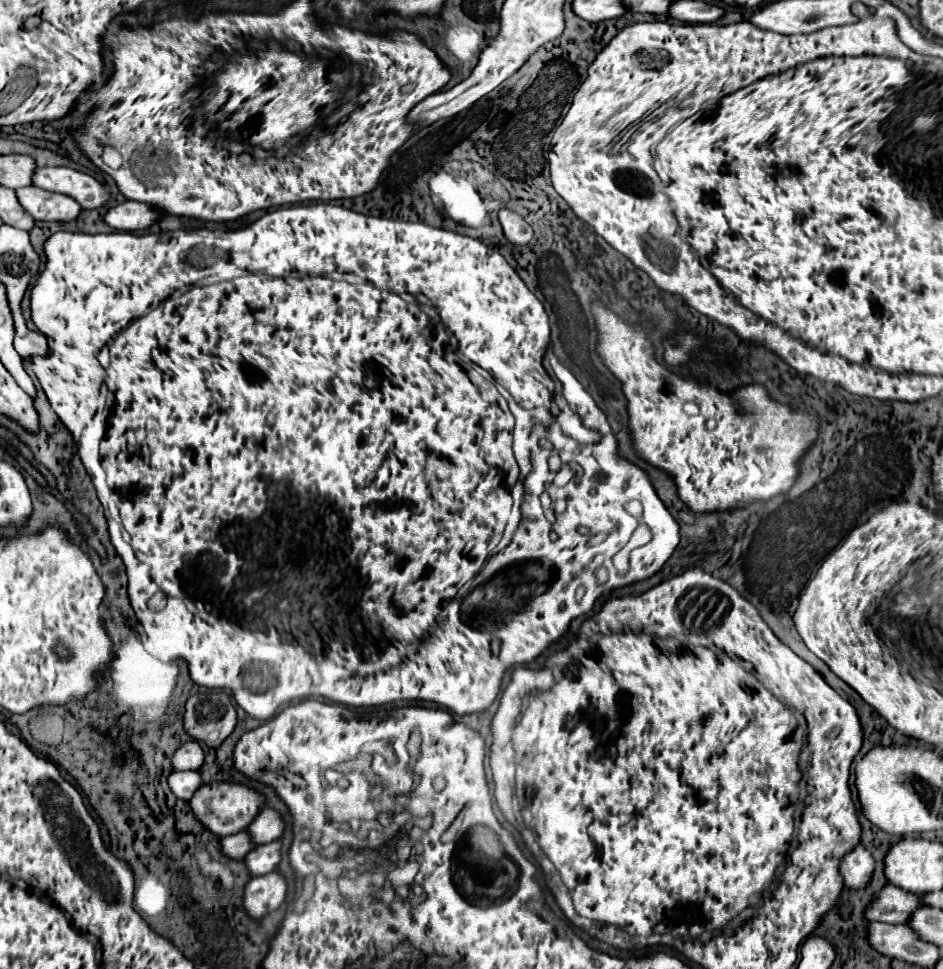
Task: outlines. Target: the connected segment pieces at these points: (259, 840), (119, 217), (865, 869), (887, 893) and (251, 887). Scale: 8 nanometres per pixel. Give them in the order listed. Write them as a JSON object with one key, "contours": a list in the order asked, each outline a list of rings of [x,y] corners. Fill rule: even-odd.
{"contours":[[[[264,808],[262,812],[258,812],[256,818],[246,828],[252,844],[256,844],[256,846],[278,840],[282,836],[282,830],[284,830],[284,822],[282,822],[280,814],[270,808]]],[[[126,200],[124,204],[118,204],[104,214],[104,222],[110,228],[128,230],[128,232],[148,228],[156,220],[158,220],[158,212],[150,212],[144,208],[144,204],[136,204],[134,200]]],[[[856,844],[840,858],[840,874],[848,888],[864,888],[870,882],[872,872],[874,860],[862,844]]],[[[886,884],[884,888],[880,888],[876,892],[874,900],[866,906],[864,916],[866,916],[866,920],[904,924],[910,918],[910,914],[920,906],[922,904],[916,894]]],[[[270,872],[266,876],[252,878],[250,884],[244,886],[242,906],[250,918],[260,920],[268,910],[276,910],[284,902],[284,896],[286,880],[278,872]]]]}

